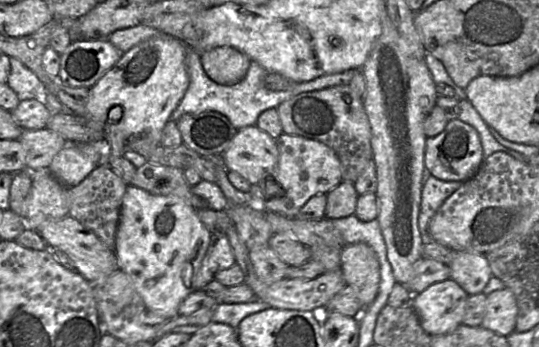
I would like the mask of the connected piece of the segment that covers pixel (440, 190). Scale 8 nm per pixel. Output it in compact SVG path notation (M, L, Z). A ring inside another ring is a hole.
M427 174L421 193L421 207L418 217L420 232L427 237L427 229L432 217L439 207L457 191L464 182L462 181L443 181Z

